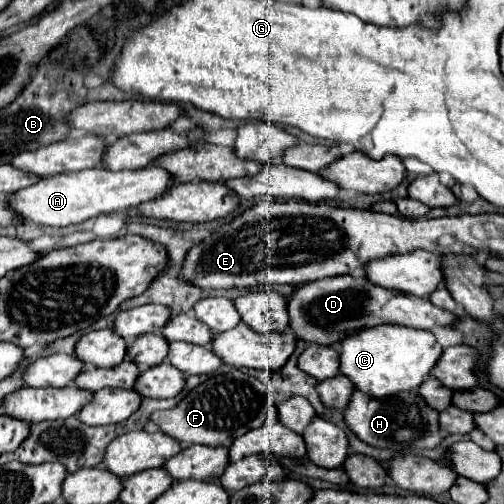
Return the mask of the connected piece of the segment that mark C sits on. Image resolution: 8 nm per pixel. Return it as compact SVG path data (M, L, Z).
M379 325L363 329L355 335L347 335L339 343L339 371L353 381L355 389L371 397L387 397L401 391L415 391L429 375L433 363L437 363L441 351L443 349L431 331Z

